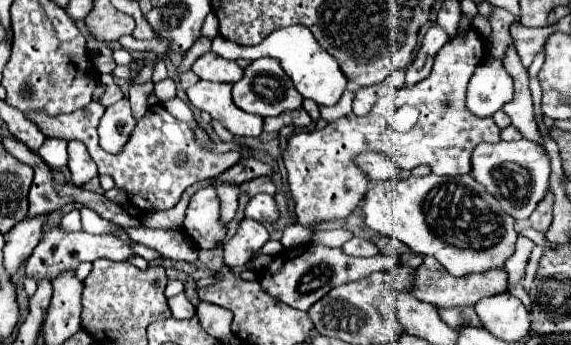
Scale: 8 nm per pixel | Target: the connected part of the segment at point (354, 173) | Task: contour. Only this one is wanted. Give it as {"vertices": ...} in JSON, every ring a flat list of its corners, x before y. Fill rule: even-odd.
{"vertices":[[461,20,461,30,455,40,445,44,437,56,431,74,413,84,413,86,403,86,397,90,396,99,385,102,384,97,373,107,371,112,379,112,385,116,387,126,391,128,369,128,369,116,357,116,353,120,341,118,339,122,327,124,323,130,313,130,313,132,297,132,289,138,289,152,285,156,285,168,287,168,287,180,289,180,289,190,291,198,295,202,295,214,297,214,297,224,305,228,313,228,321,222,331,222,331,220,343,220,347,218,357,204,363,198,363,192,369,188,369,178,361,170,357,170,355,158,361,152,373,150,383,154,389,160,397,160,397,164,403,170,413,170,419,164,429,164,431,170,437,176,457,176,457,174,467,174,471,170,471,152,479,142,499,142,501,140,501,130,493,122,493,118,475,118,467,106,465,106,465,90,467,82,475,70,475,66,481,62,485,54,485,42,483,38,473,30,467,20]]}

